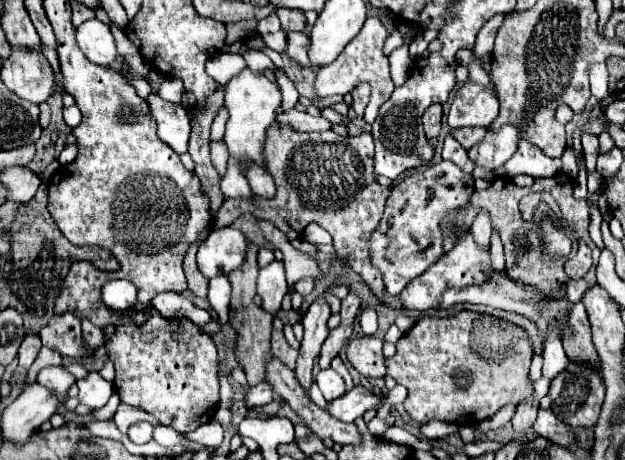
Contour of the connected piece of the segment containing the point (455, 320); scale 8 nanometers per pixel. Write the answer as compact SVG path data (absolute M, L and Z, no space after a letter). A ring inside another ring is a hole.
M460 311L454 317L442 317L442 319L422 317L396 343L396 355L384 361L388 369L386 375L396 379L398 385L406 387L408 397L404 401L404 409L414 421L418 421L420 425L426 425L432 419L444 423L470 425L492 417L506 403L518 405L528 397L532 397L534 389L528 381L532 347L526 331L516 325L488 325L486 329L490 331L482 331L482 329L484 329L482 315L472 311Z

